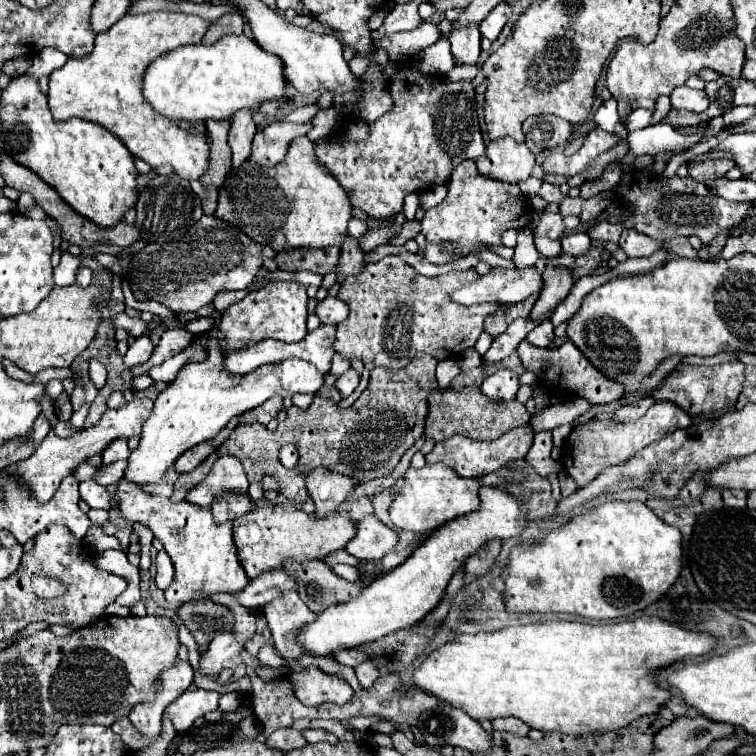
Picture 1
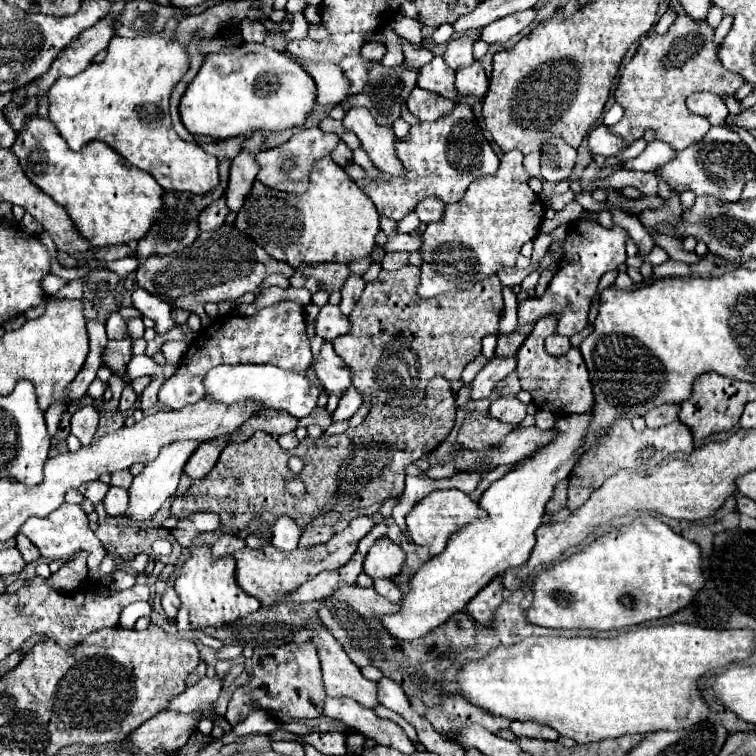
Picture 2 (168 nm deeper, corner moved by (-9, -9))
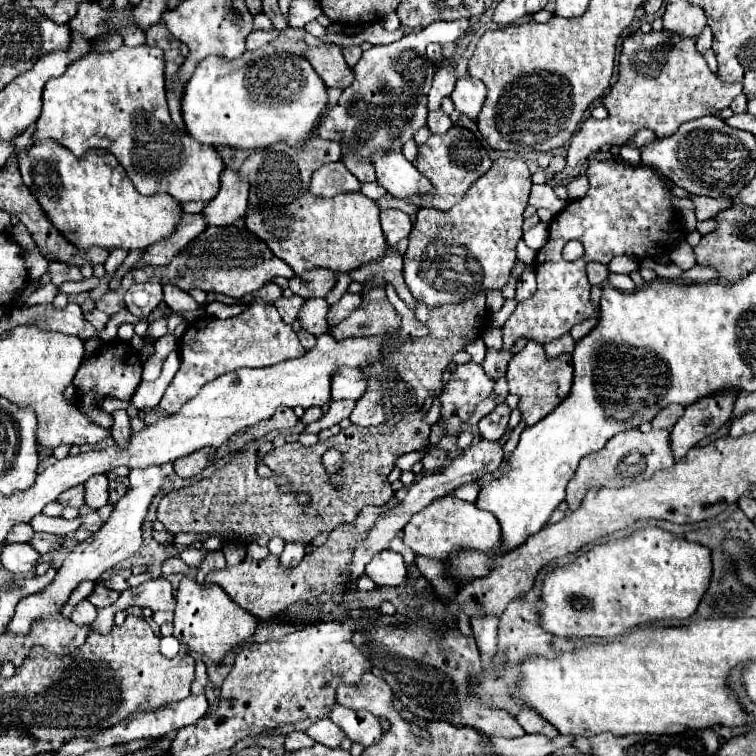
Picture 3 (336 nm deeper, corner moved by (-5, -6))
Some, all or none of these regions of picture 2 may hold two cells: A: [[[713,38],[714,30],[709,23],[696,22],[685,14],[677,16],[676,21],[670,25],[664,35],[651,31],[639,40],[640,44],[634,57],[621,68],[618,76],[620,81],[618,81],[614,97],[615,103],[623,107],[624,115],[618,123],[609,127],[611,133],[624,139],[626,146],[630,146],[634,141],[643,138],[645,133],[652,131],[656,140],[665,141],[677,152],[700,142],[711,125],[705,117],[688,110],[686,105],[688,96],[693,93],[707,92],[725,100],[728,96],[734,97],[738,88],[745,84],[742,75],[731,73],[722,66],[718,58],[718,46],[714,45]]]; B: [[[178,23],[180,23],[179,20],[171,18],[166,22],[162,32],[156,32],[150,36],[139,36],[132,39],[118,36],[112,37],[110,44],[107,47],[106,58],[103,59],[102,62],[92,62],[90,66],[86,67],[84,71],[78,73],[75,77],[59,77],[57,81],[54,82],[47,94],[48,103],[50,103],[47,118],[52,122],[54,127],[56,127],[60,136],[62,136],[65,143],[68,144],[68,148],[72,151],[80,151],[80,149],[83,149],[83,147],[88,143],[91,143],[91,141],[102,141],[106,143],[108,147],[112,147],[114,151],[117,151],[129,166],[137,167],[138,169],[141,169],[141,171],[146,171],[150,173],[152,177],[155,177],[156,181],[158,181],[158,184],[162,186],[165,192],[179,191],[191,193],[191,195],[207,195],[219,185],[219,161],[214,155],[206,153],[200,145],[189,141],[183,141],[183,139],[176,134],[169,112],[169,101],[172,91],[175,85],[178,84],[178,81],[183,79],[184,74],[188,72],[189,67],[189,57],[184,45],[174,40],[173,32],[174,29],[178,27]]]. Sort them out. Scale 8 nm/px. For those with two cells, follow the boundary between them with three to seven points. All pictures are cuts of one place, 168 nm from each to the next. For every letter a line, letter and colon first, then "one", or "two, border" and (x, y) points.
A: one
B: one

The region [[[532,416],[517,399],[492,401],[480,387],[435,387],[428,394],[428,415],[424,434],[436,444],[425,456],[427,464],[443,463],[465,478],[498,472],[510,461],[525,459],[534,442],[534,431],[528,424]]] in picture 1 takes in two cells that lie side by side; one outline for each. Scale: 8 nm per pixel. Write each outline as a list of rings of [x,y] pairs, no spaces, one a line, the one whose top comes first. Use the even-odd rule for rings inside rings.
[[[477,386],[435,387],[428,394],[428,415],[424,434],[428,438],[433,438],[436,443],[455,435],[466,436],[473,440],[491,441],[514,428],[528,424],[531,418],[525,404],[519,400],[495,402],[491,398],[486,398]]]
[[[524,424],[506,432],[496,440],[473,440],[466,436],[455,435],[439,441],[425,456],[427,464],[443,463],[465,478],[474,478],[498,472],[510,461],[525,459],[534,442],[534,431],[530,424]]]

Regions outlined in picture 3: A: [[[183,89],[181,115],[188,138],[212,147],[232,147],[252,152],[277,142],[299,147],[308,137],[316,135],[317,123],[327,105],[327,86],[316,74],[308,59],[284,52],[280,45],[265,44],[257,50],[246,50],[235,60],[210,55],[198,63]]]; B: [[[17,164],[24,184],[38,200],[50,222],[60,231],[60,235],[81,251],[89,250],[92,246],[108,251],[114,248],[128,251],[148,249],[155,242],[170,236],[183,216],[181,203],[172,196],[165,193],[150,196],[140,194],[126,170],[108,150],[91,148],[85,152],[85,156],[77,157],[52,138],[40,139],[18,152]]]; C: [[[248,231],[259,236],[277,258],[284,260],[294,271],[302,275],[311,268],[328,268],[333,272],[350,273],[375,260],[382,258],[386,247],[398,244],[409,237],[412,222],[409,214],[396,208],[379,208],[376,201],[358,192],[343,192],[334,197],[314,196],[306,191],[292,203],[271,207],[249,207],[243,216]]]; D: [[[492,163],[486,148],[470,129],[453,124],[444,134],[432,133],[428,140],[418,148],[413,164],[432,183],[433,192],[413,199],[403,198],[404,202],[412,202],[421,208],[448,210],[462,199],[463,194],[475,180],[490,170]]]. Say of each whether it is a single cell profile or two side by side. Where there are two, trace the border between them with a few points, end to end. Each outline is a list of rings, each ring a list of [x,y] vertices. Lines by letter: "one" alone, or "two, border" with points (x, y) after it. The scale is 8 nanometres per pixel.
A: one
B: one
C: two, border (379, 208), (380, 227), (388, 244)
D: one

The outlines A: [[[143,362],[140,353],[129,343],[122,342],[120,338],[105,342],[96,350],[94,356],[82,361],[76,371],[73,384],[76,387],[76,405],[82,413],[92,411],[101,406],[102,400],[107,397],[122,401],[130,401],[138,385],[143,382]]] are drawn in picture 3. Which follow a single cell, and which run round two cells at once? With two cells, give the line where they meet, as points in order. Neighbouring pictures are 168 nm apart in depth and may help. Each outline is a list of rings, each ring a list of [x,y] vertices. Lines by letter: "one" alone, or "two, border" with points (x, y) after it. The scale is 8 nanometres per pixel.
A: one

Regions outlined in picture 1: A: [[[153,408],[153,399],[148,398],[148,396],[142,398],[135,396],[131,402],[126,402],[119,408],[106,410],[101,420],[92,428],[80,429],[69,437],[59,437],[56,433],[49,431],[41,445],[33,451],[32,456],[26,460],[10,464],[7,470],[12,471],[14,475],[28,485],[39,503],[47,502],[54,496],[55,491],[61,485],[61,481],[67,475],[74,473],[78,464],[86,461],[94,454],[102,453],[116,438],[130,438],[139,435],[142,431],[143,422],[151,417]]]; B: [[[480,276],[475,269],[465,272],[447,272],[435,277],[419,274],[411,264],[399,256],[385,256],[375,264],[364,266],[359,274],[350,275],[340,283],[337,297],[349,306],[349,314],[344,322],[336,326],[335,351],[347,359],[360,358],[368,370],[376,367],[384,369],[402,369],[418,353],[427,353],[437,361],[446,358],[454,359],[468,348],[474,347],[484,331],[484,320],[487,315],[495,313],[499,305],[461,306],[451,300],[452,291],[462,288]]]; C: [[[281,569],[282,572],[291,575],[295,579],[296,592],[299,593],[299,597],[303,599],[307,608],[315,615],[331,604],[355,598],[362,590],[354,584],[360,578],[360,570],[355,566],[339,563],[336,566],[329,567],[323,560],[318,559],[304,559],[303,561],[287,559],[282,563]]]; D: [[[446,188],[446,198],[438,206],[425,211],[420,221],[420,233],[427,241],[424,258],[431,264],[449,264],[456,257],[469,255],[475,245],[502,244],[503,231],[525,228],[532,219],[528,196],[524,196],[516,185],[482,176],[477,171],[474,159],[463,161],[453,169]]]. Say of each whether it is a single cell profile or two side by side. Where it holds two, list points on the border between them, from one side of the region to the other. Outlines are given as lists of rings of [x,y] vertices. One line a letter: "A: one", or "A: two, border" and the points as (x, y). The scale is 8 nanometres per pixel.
A: one
B: one
C: two, border (332, 567), (331, 569), (337, 575), (354, 582)
D: one

